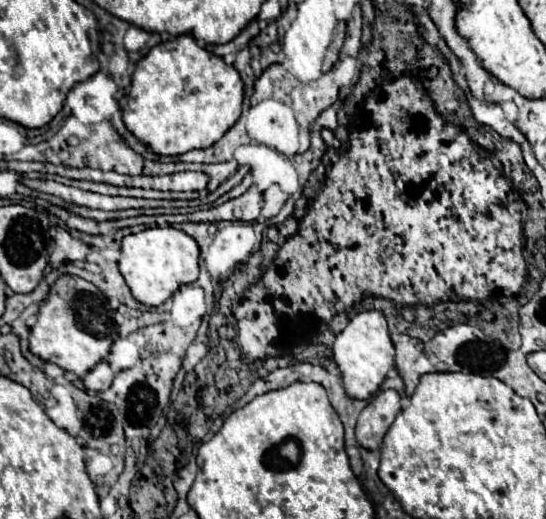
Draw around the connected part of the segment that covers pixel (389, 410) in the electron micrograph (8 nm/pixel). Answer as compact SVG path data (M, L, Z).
M394 389L380 391L362 409L356 425L356 441L364 449L380 449L386 431L390 429L394 417L400 413L400 395Z

